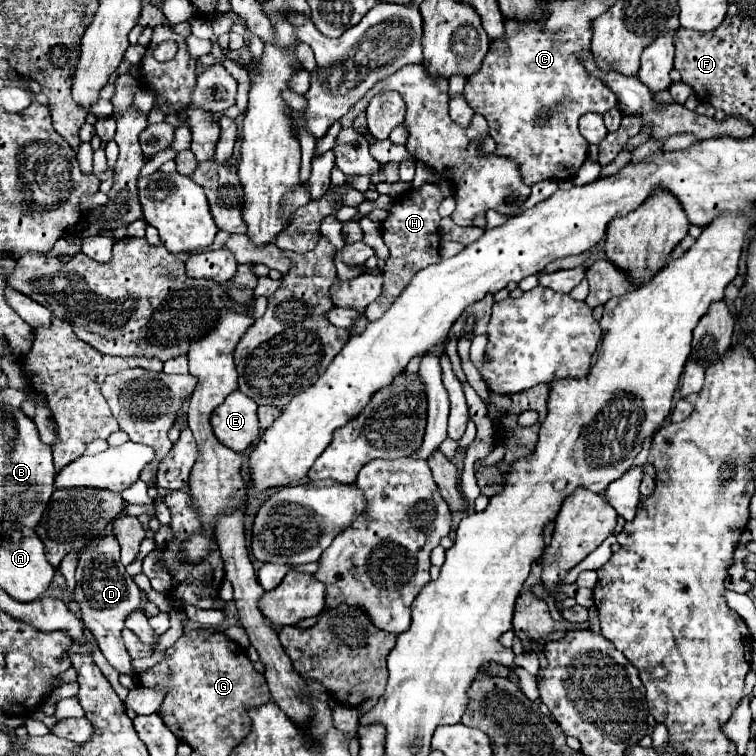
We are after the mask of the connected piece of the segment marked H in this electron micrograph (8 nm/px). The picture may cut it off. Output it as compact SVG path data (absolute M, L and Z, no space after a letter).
M424 184L418 190L410 190L404 196L396 198L390 216L382 222L382 236L384 244L390 248L390 258L386 260L384 268L384 290L383 293L366 308L366 318L368 320L378 320L386 308L398 298L398 294L404 290L404 286L412 280L412 276L440 260L438 254L438 228L440 228L440 216L438 216L438 206L444 200L436 184Z

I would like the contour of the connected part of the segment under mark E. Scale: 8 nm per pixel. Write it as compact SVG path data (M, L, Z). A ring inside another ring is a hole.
M240 390L226 396L226 400L212 412L210 424L214 436L234 452L250 446L258 436L260 426L256 418L256 404Z

